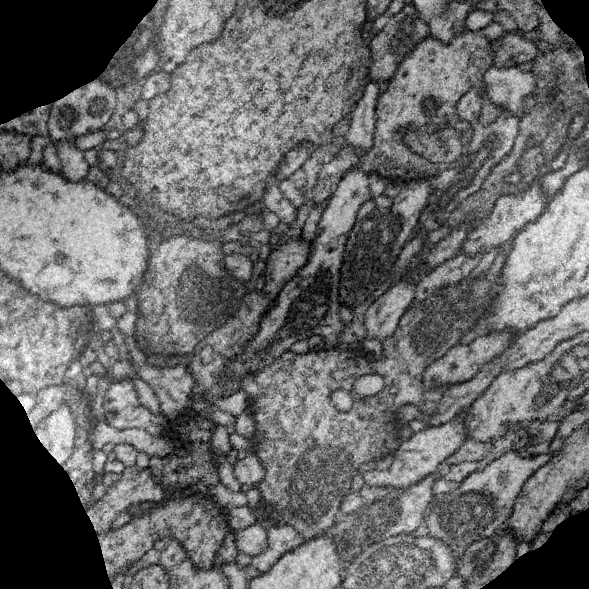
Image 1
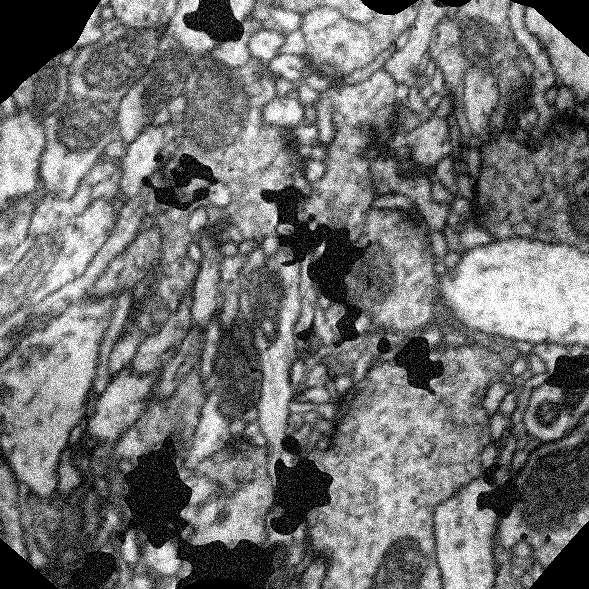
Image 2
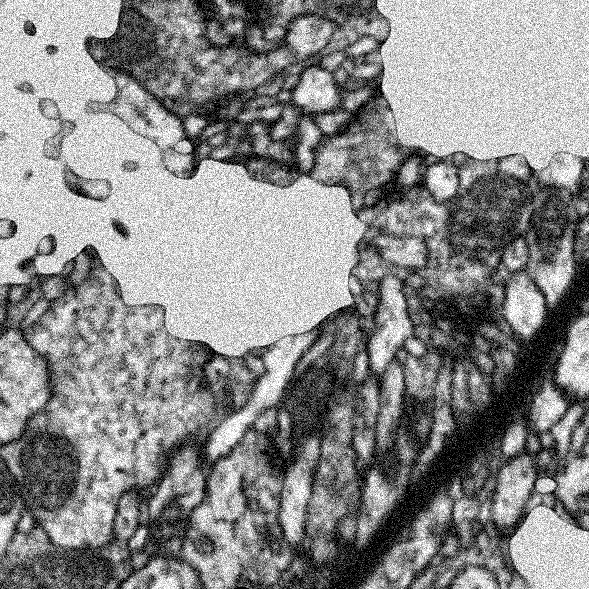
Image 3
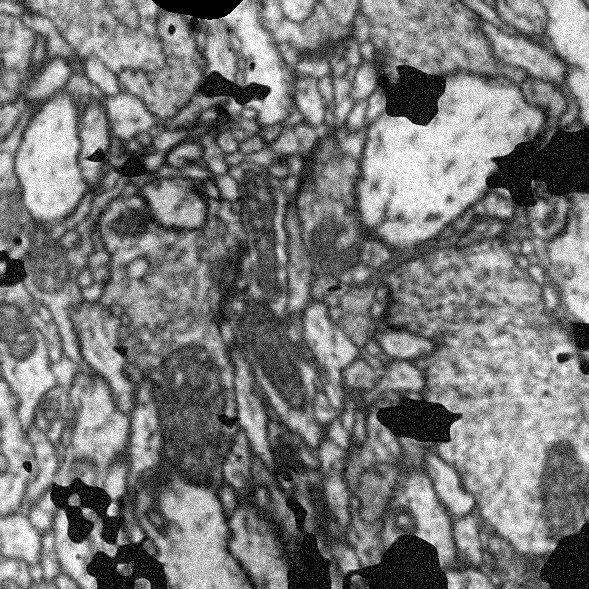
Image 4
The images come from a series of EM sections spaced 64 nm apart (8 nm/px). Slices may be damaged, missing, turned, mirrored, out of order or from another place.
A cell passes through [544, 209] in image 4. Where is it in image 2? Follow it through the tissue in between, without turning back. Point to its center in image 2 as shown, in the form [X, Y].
[555, 411]

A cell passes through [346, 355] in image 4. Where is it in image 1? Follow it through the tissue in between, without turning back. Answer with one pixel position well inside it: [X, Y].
[285, 260]

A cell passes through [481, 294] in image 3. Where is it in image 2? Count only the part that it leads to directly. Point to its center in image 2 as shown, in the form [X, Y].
[226, 141]

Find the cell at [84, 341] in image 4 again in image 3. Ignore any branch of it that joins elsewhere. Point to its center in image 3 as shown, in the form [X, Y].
[525, 308]

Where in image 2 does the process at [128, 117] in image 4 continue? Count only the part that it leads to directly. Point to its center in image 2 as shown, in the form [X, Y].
[264, 45]

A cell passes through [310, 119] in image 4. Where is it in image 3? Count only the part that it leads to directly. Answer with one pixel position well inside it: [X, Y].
[315, 93]

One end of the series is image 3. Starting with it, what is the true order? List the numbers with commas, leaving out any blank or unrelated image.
3, 2, 1, 4

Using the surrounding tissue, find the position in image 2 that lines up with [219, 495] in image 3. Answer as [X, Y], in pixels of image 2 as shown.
[252, 504]

